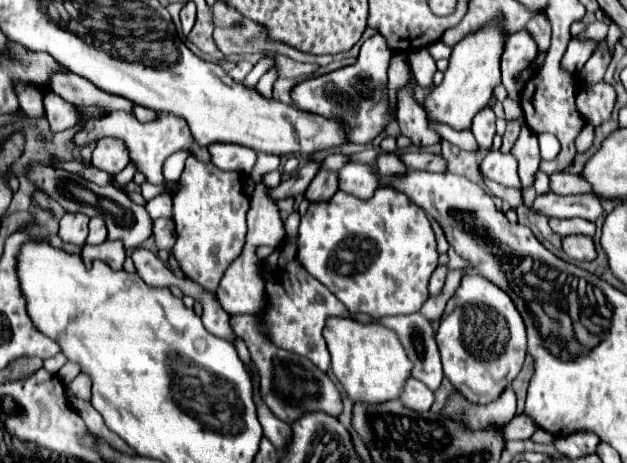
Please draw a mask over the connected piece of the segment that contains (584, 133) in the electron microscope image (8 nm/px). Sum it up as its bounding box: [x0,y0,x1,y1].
[575,123,594,153]

